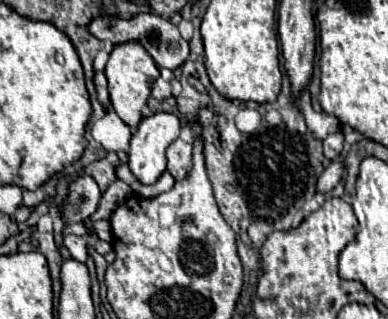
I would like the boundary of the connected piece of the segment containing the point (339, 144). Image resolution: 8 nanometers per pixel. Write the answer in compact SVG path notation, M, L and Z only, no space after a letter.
M336 131L336 133L330 133L326 139L324 139L324 155L328 159L336 159L340 155L344 147L344 135L342 131Z

